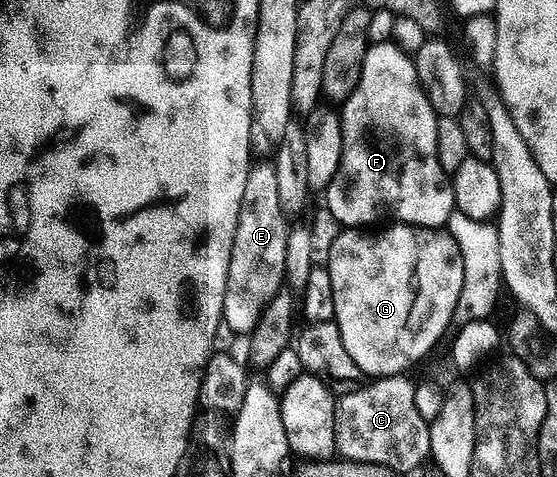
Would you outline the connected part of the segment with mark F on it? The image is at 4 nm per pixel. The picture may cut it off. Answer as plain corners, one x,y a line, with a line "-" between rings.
386,42
384,44
370,44
367,54
363,58
363,74
359,74
359,86
340,105
341,129
343,130
343,154
341,155
341,165
331,178
331,182
323,190
325,204
329,207
329,212
335,219
349,230
357,230
360,224
373,224
376,220
381,222
396,222
399,224
412,224
414,228
439,228
444,229
449,223
449,219
455,211
453,201
453,186
450,173
445,172
439,158
437,157
437,121
439,119
437,109
427,102
427,94
421,88
421,83
417,77
417,71
413,65
413,56
404,52
398,44

